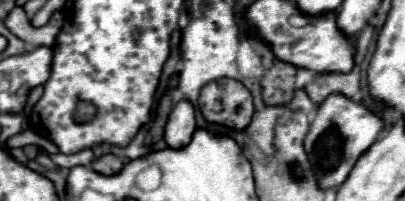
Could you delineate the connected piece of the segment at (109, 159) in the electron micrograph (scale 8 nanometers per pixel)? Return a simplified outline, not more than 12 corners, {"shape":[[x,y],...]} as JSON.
{"shape":[[105,154],[91,162],[101,174],[115,174],[123,162],[115,154]]}

